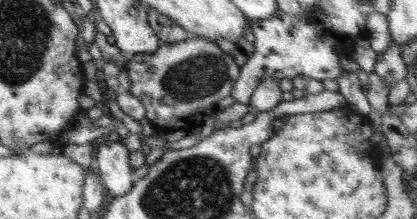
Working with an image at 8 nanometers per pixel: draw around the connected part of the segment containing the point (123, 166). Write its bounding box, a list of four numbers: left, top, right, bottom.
[97,138,136,197]

